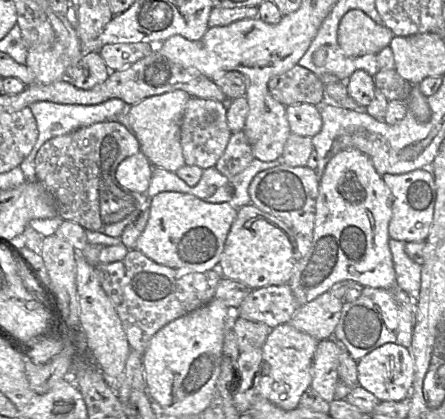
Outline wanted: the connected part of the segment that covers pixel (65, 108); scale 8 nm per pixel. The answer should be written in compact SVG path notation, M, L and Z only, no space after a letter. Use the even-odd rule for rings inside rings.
M112 98L100 104L94 105L80 105L80 104L57 104L49 101L38 101L28 106L36 120L38 127L37 141L29 153L29 155L19 165L25 180L28 182L37 181L35 173L35 158L40 147L49 139L68 134L83 126L104 122L104 121L117 121L123 124L125 127L131 130L131 126L128 119L128 107L123 100L118 98Z

